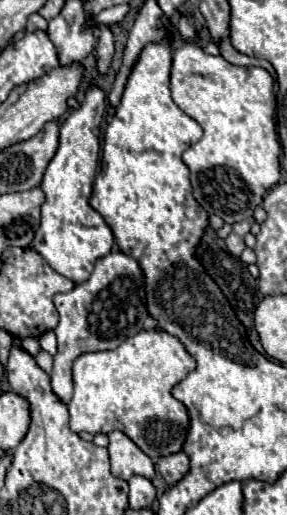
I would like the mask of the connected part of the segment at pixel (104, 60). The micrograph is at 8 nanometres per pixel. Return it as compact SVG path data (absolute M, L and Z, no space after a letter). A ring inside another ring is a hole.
M97 24L97 28L101 30L101 34L99 34L99 44L97 44L97 64L95 64L95 70L97 70L97 74L103 76L103 74L109 72L115 48L113 48L113 32L109 30L109 26Z

